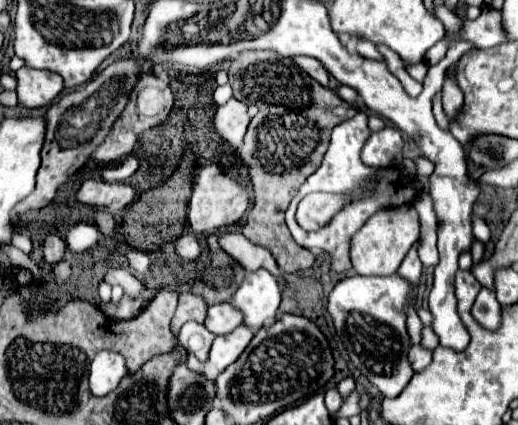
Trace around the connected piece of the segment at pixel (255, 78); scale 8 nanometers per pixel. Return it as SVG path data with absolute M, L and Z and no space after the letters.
M249 50L241 52L237 60L231 62L229 68L229 84L233 86L233 96L243 102L253 102L259 106L257 116L251 120L249 130L245 134L243 146L239 148L241 160L249 166L249 178L253 182L255 190L255 206L249 210L247 222L243 226L245 238L249 238L257 246L267 246L273 254L277 266L283 272L299 272L309 268L315 262L315 256L307 252L305 248L299 248L295 244L287 224L285 224L285 210L293 196L297 194L299 186L319 168L327 146L329 146L329 134L333 126L341 124L347 118L353 118L357 114L357 108L341 100L333 90L327 90L317 80L313 80L307 72L303 72L291 58L283 58L271 50Z

